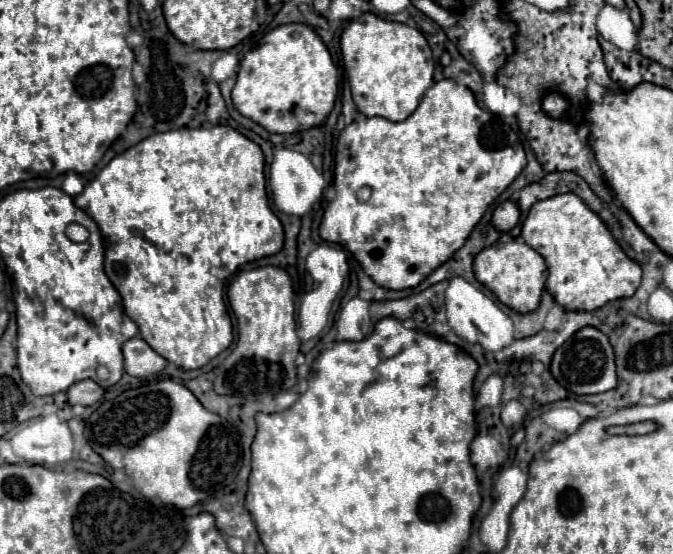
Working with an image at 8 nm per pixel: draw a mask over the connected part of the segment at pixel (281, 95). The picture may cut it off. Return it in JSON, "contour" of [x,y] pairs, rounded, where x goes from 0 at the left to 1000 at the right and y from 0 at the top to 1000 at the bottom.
{"contour":[[[421,43],[394,61],[391,79],[364,97],[349,159],[346,191],[400,238],[435,242],[480,224],[501,173],[501,123],[486,83],[456,43]]]}

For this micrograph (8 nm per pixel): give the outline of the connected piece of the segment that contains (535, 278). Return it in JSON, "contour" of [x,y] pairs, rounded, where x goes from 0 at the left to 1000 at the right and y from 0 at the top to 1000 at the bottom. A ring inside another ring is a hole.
{"contour":[[[759,433],[753,440],[736,440],[736,444],[718,448],[706,462],[703,487],[706,487],[706,502],[718,516],[724,516],[741,538],[741,545],[762,556],[765,563],[783,567],[801,552],[810,502],[813,502],[813,480],[810,480],[810,469],[792,448],[786,448],[777,433]]]}

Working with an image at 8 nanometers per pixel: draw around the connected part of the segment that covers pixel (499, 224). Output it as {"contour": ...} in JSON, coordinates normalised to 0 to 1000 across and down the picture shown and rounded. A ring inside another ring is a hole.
{"contour":[[[759,361],[741,368],[730,390],[730,404],[741,419],[756,419],[768,404],[768,397],[771,397],[771,379],[768,379],[768,368]]]}

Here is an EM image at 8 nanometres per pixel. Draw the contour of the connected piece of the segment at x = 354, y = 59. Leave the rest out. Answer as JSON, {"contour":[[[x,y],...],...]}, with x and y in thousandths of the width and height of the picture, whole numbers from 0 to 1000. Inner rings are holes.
{"contour":[[[536,25],[507,61],[507,94],[525,181],[542,209],[596,220],[614,206],[632,162],[643,152],[643,101],[632,65],[605,43]]]}

